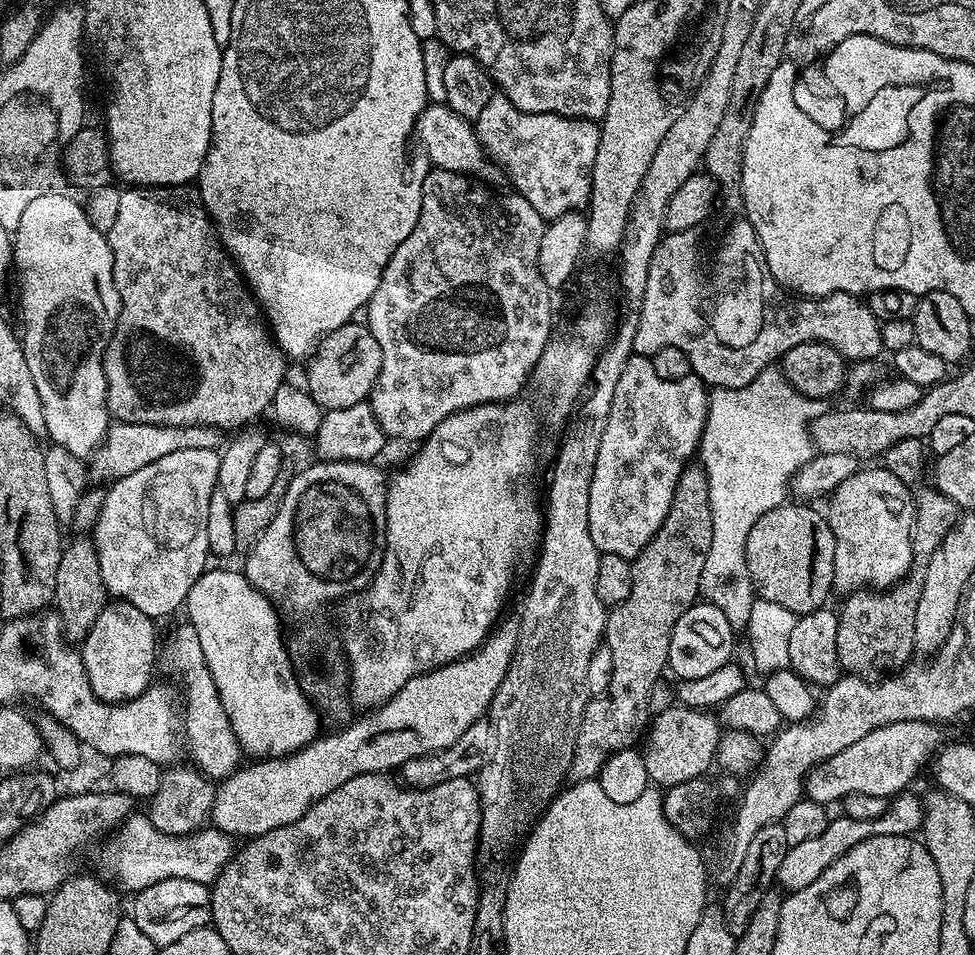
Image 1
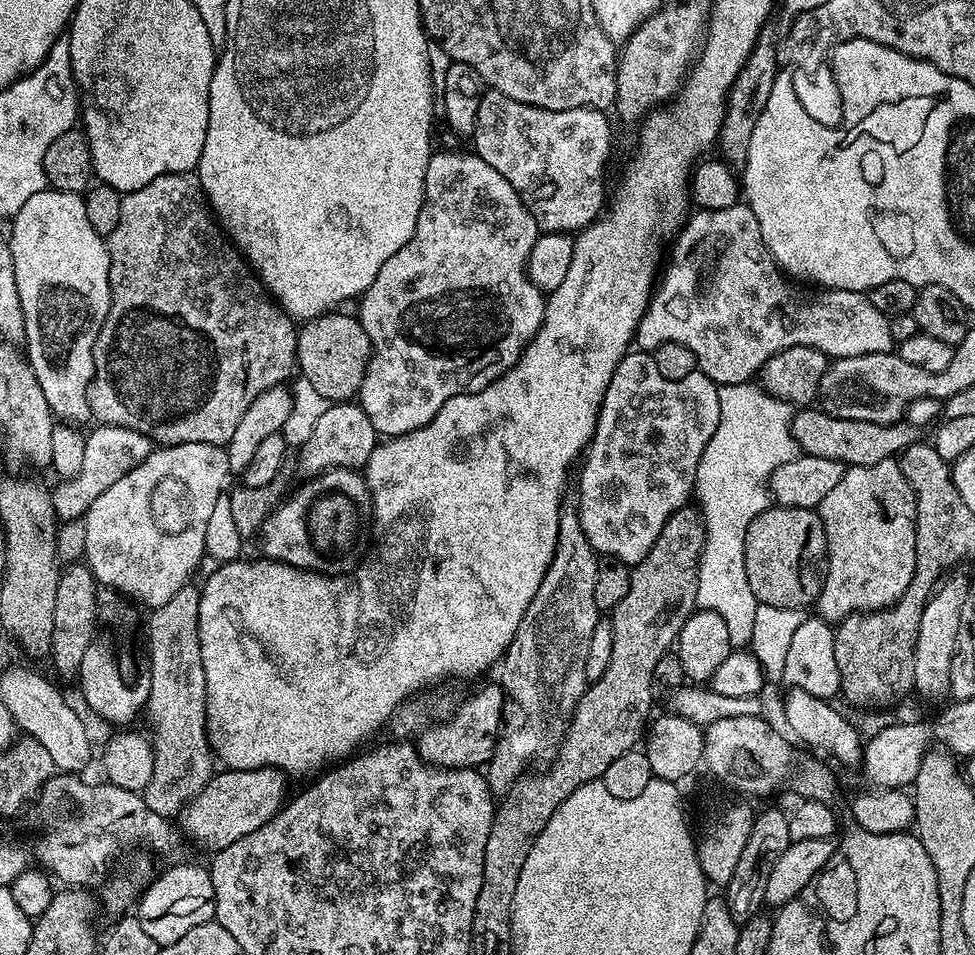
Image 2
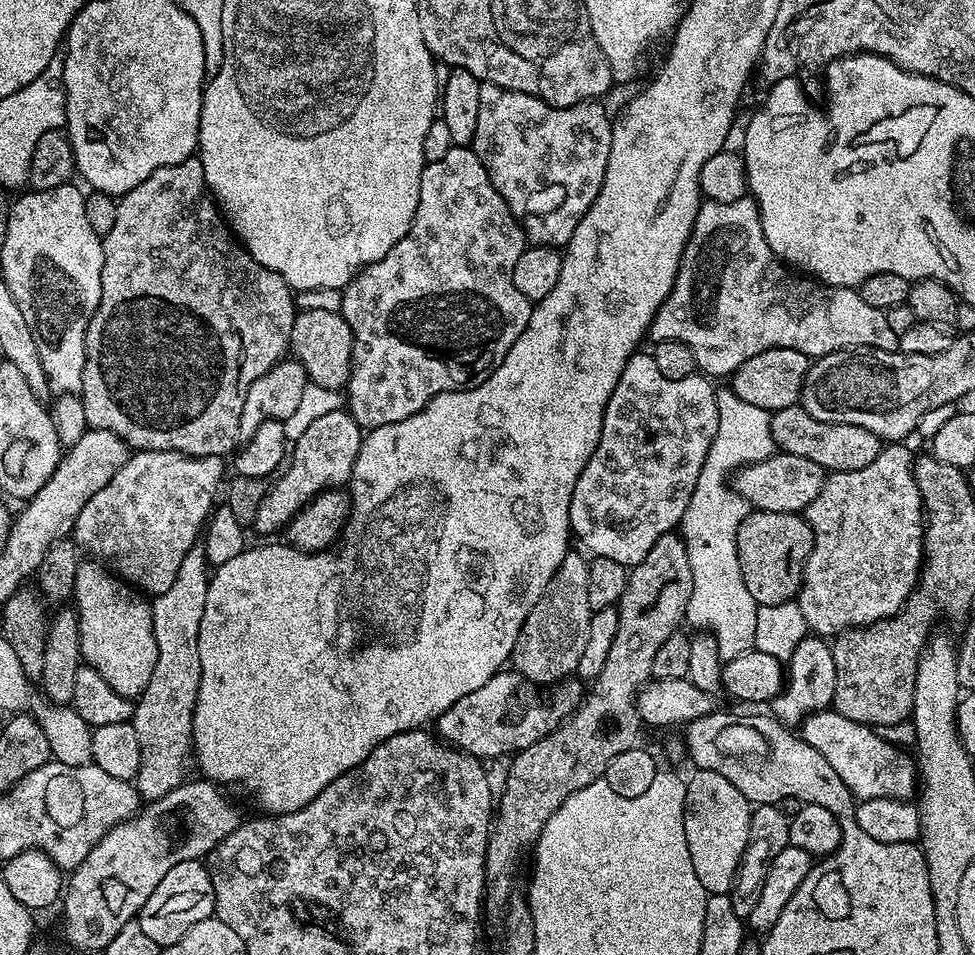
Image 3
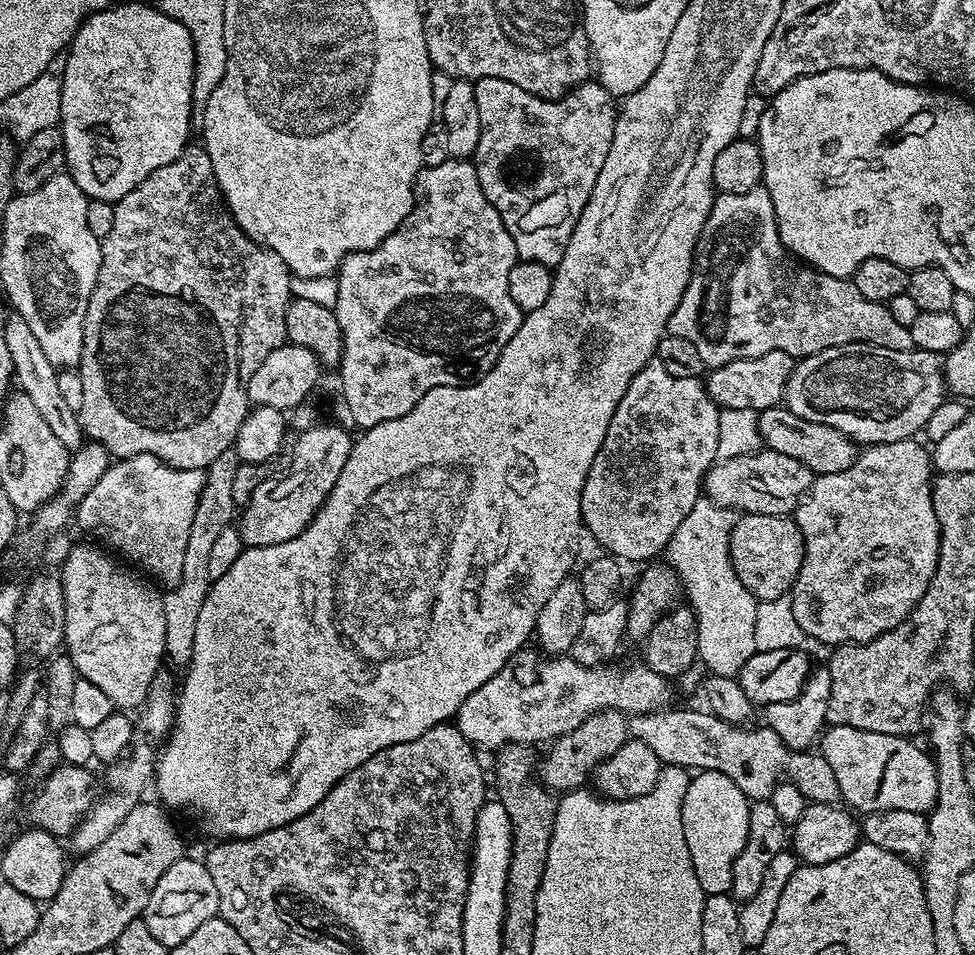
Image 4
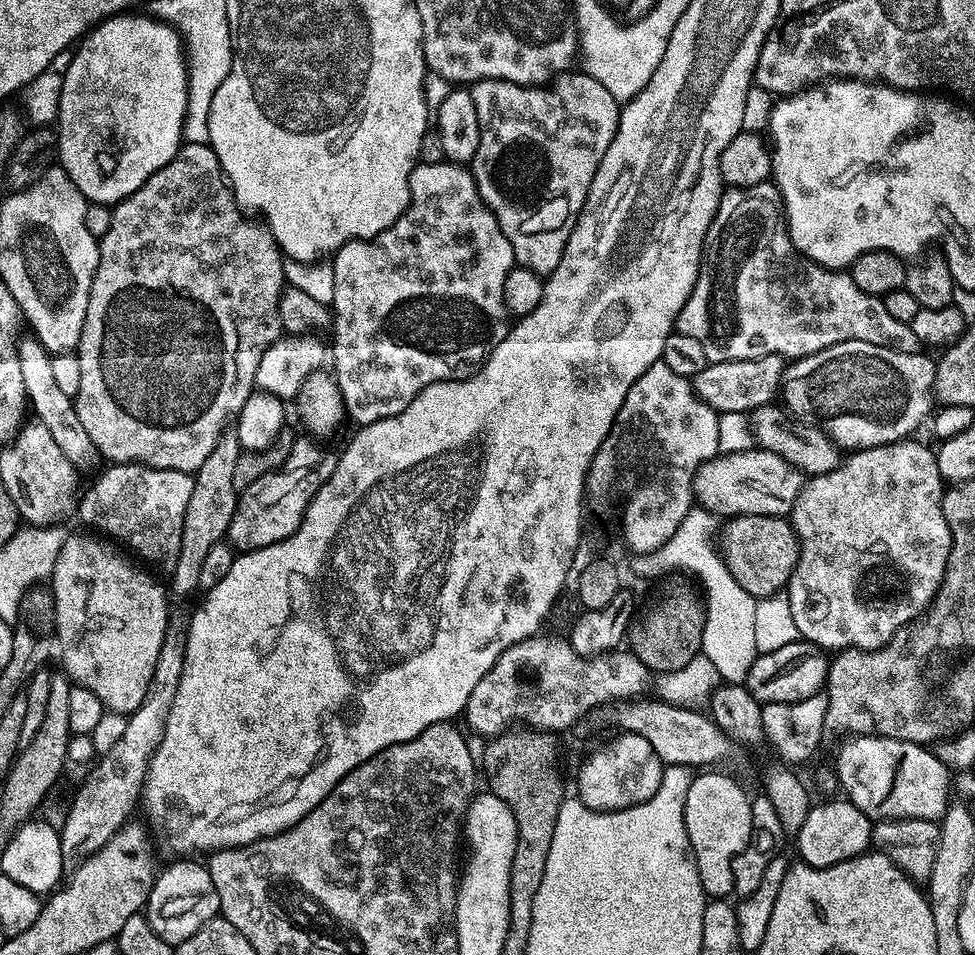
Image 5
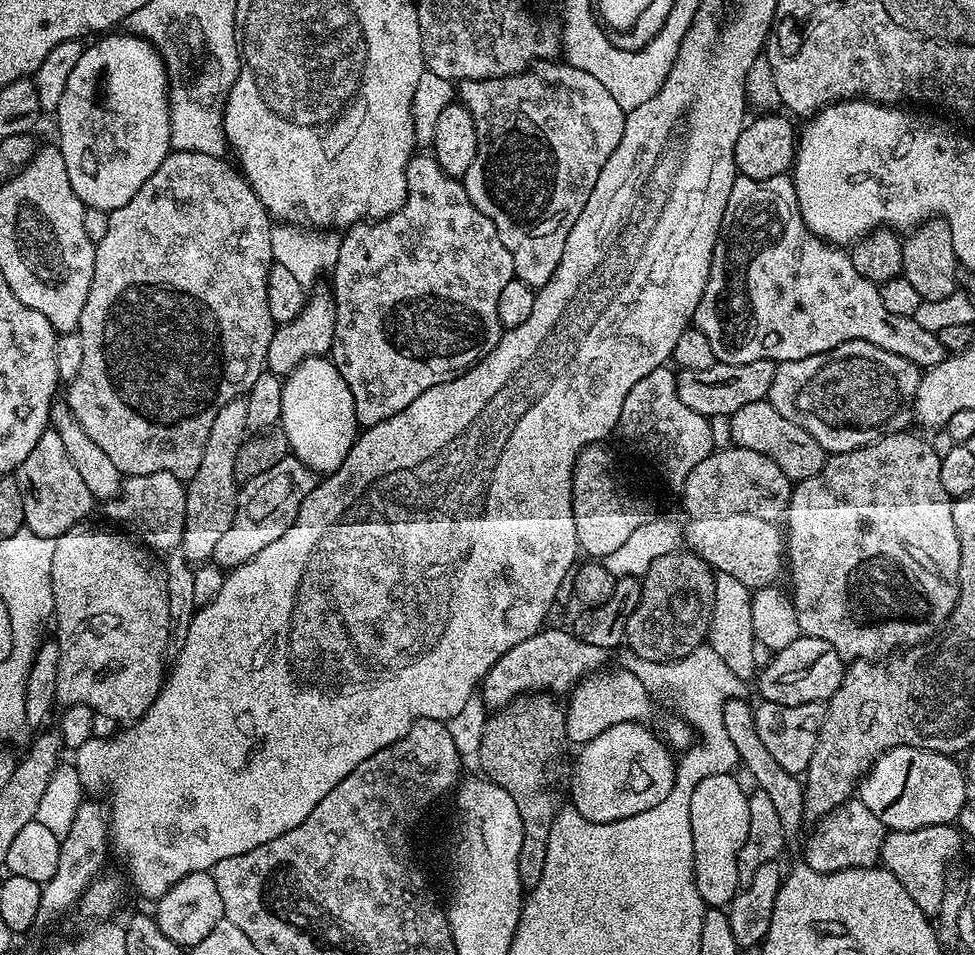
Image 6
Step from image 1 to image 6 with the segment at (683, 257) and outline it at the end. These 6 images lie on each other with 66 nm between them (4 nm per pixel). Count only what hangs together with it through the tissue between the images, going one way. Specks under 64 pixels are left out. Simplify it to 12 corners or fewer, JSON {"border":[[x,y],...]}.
{"border":[[737,175],[694,326],[717,361],[851,340],[921,370],[937,333],[890,314],[812,233],[787,175]]}

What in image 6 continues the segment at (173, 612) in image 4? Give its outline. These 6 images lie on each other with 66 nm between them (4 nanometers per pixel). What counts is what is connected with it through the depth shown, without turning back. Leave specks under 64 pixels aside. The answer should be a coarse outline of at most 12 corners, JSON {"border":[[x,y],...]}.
{"border":[[246,399],[216,409],[186,484],[179,545],[212,560],[234,522],[234,462],[249,432]]}

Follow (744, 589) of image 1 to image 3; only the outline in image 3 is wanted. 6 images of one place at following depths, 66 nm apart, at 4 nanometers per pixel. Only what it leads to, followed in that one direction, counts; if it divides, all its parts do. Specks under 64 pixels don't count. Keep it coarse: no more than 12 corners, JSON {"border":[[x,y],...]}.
{"border":[[731,387],[682,521],[685,621],[724,662],[755,645],[738,563],[750,505],[730,483],[777,451],[772,417]]}

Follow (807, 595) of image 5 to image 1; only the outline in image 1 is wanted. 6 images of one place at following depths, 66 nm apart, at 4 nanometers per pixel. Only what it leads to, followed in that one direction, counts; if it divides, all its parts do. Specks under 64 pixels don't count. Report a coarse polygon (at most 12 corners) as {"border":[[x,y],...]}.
{"border":[[861,467],[827,501],[837,593],[912,565],[913,489]]}

